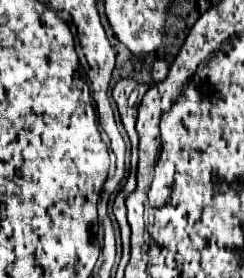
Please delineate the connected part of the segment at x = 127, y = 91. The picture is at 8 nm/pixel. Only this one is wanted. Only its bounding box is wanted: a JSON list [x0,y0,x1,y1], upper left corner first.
[113,78,139,148]

